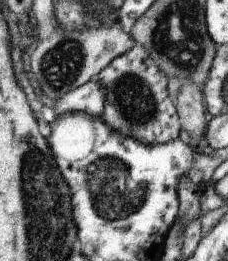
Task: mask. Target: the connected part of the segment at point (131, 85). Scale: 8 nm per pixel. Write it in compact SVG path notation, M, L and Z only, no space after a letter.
M135 44L128 52L117 56L94 79L104 88L106 98L101 118L110 128L118 128L120 134L134 136L144 144L162 144L179 138L181 124L177 106L168 94L168 76L142 45Z

